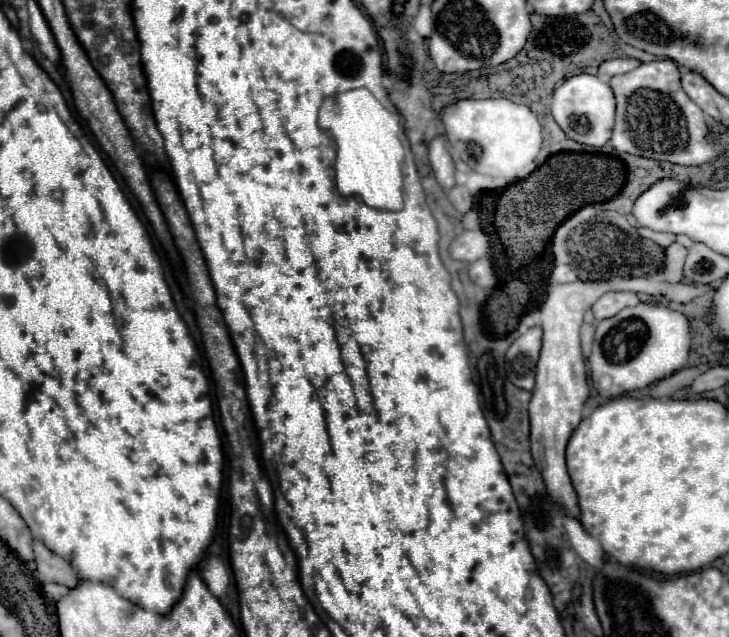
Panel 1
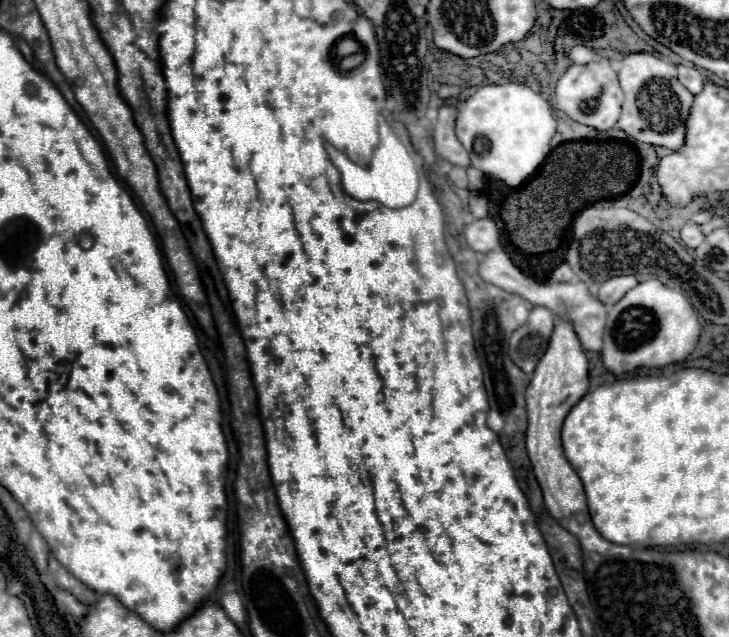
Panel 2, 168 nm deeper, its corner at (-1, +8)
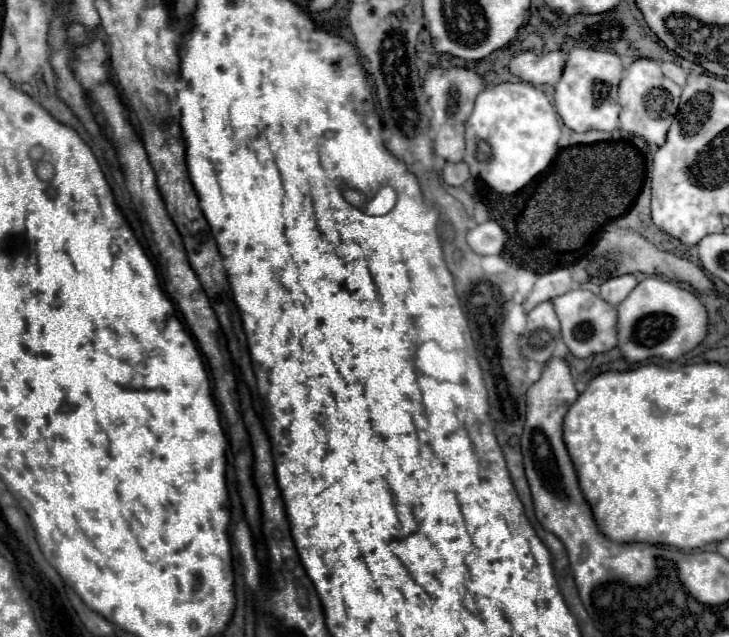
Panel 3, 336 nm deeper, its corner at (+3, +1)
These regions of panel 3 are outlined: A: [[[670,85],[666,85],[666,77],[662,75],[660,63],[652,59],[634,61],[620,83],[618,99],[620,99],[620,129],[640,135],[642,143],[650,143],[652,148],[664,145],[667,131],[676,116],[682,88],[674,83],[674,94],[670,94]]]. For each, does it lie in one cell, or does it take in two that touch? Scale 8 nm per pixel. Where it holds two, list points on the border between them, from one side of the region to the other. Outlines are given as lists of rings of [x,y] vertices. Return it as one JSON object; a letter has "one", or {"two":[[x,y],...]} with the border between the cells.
{"A":"one"}

